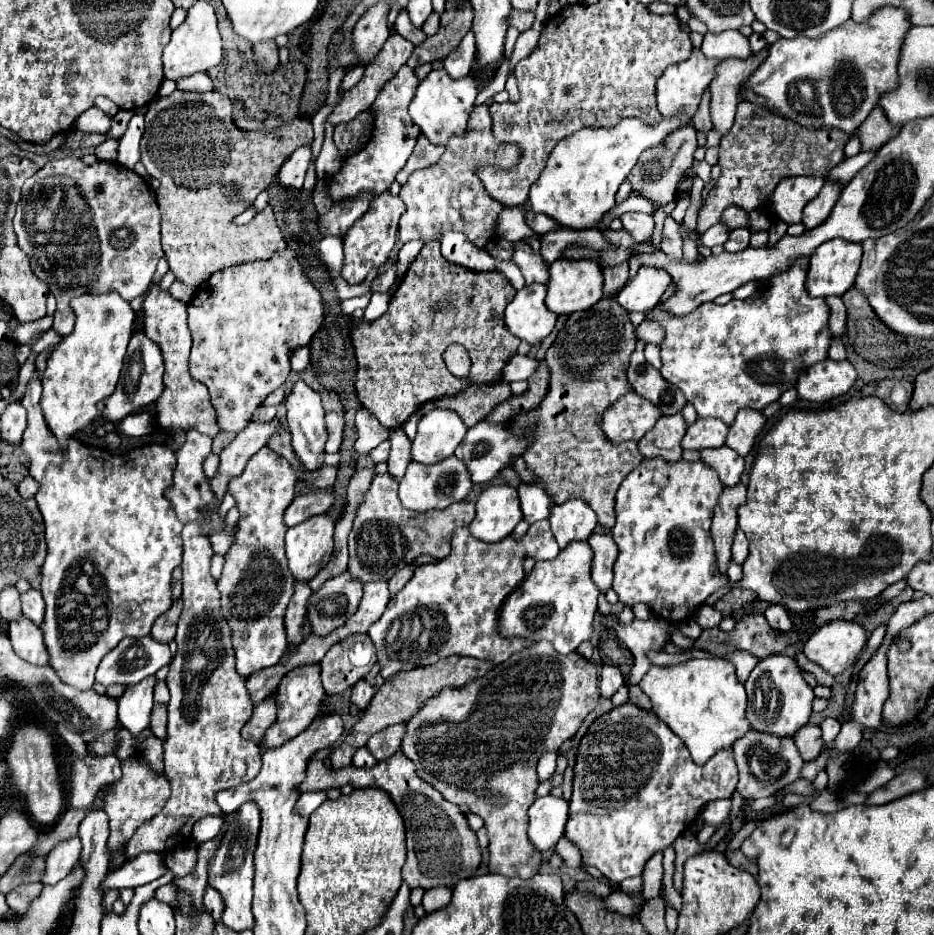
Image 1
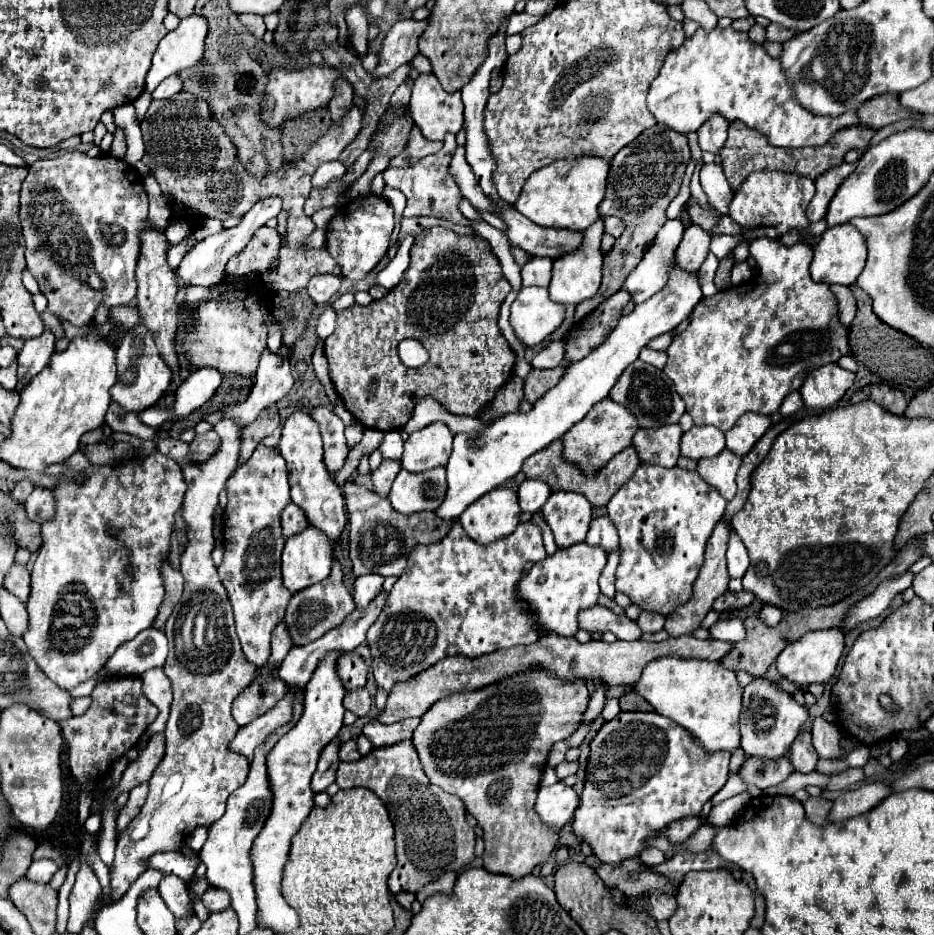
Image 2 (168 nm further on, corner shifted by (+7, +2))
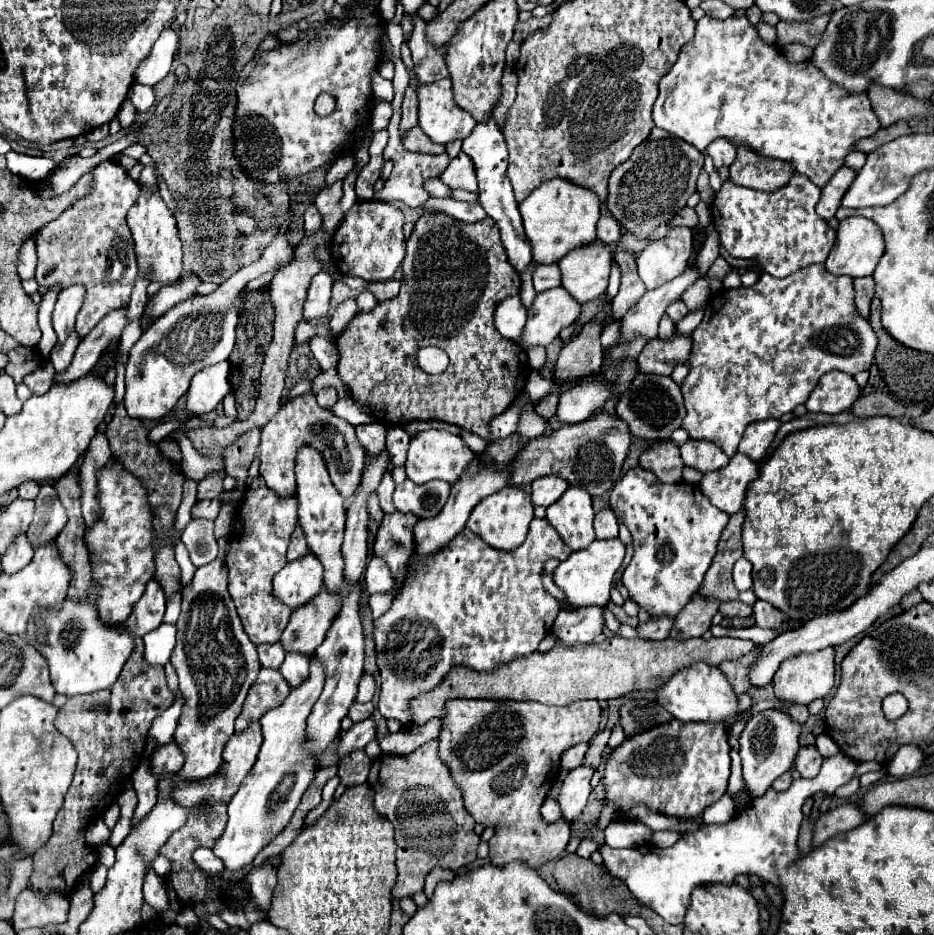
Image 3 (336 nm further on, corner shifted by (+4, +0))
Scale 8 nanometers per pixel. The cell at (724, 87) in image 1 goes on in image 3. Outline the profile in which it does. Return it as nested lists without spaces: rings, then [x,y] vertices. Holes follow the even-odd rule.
[[[715,140],[715,144],[711,144],[711,148],[707,148],[707,154],[713,158],[715,168],[731,166],[737,158],[737,150],[729,140]]]

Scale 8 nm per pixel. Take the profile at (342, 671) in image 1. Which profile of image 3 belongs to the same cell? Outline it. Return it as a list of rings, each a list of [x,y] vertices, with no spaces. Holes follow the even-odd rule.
[[[365,674],[363,680],[359,682],[359,694],[357,694],[357,702],[371,702],[375,694],[375,680],[373,676]]]

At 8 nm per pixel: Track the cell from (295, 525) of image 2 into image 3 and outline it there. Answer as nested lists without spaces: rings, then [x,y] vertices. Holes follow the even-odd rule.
[[[301,526],[295,528],[293,536],[291,536],[291,544],[289,544],[289,550],[287,550],[287,560],[299,560],[303,556],[307,556],[309,548],[307,548],[307,542],[305,542],[305,536],[303,536],[303,530]]]

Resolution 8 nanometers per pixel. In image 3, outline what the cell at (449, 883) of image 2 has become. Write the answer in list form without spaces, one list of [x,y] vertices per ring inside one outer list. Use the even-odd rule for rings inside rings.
[[[433,868],[433,870],[427,874],[427,878],[425,878],[425,894],[427,894],[427,898],[433,896],[433,890],[435,890],[435,886],[437,886],[439,882],[443,882],[443,880],[453,880],[453,878],[455,878],[455,874],[453,874],[451,870],[447,870],[447,868]]]

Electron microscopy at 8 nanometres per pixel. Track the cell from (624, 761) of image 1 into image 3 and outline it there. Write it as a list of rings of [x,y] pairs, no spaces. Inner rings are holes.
[[[671,720],[651,732],[631,736],[611,752],[603,776],[607,802],[617,802],[619,812],[635,804],[645,804],[653,812],[673,818],[699,818],[707,806],[727,792],[729,780],[727,728],[709,722]]]

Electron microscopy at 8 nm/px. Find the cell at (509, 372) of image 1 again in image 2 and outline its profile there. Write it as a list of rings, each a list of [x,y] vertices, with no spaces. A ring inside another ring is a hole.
[[[552,342],[532,358],[530,366],[532,368],[556,368],[556,364],[560,362],[562,362],[562,342]]]

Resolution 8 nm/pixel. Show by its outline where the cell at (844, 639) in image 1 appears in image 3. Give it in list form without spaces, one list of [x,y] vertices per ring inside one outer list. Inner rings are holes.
[[[833,648],[819,650],[813,654],[799,654],[781,662],[777,674],[773,676],[773,690],[779,700],[791,704],[809,704],[815,698],[825,698],[835,684],[835,662]]]

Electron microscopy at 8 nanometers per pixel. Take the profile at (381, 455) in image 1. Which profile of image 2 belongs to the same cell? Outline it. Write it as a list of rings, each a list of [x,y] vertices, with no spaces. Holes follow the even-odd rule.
[[[384,432],[384,440],[382,440],[382,444],[380,444],[380,452],[382,452],[382,456],[384,458],[396,458],[396,460],[400,460],[400,456],[402,456],[402,438],[400,438],[400,434],[398,432]]]

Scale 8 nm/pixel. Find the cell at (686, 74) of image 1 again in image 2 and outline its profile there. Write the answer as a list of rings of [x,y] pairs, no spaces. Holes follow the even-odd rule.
[[[698,28],[692,38],[670,52],[648,90],[648,110],[656,122],[682,134],[696,132],[710,114],[720,112],[730,122],[744,120],[746,126],[768,136],[770,144],[790,148],[822,146],[836,130],[858,124],[856,112],[832,118],[804,110],[788,86],[780,62],[768,56],[760,44],[750,42],[746,32],[734,28],[710,32]]]

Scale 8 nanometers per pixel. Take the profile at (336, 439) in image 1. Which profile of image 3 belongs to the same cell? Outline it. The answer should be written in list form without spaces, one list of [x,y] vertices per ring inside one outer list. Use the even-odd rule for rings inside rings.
[[[303,394],[291,402],[285,402],[281,410],[273,416],[273,420],[261,430],[261,446],[259,446],[259,472],[267,486],[277,496],[295,496],[295,458],[301,446],[311,446],[321,452],[327,470],[331,474],[331,482],[341,492],[343,498],[349,498],[359,486],[363,464],[365,464],[365,448],[355,436],[355,426],[347,420],[335,416],[331,410],[321,408],[313,394]]]

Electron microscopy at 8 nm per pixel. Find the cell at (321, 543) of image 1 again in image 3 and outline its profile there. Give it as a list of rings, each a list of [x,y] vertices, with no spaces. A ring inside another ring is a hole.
[[[307,554],[303,560],[287,562],[285,568],[273,578],[273,596],[297,610],[307,604],[323,590],[323,566],[313,554]]]

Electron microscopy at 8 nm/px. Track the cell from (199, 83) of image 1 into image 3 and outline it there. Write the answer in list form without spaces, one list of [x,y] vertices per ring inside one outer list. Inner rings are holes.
[[[133,84],[131,90],[127,92],[127,100],[135,106],[137,112],[147,112],[153,106],[155,100],[155,92],[151,86],[143,86],[143,84]]]

